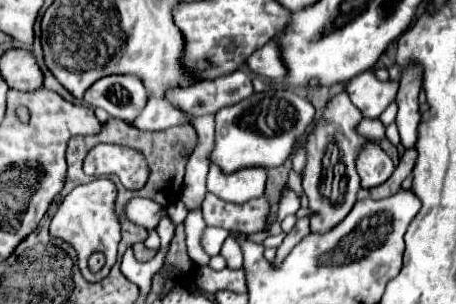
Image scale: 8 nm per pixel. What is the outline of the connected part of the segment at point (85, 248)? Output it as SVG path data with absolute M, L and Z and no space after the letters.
M96 179L88 185L80 185L62 201L56 229L50 229L52 237L58 237L76 251L76 263L80 271L86 269L88 275L92 275L92 271L88 269L86 261L94 251L102 251L106 255L104 265L112 267L116 263L116 247L121 240L121 225L118 213L114 209L114 201L116 201L116 185L110 179Z

